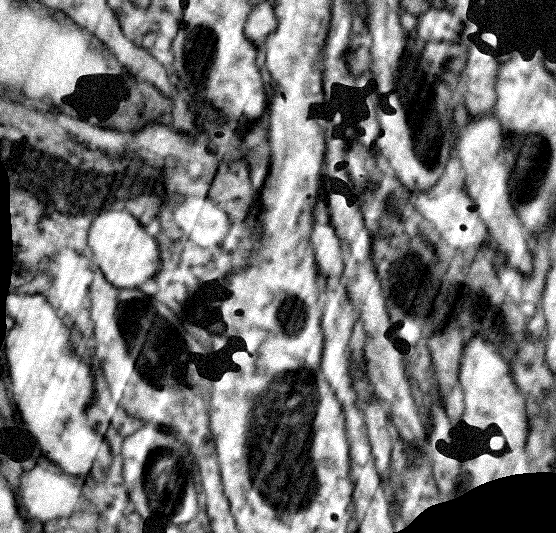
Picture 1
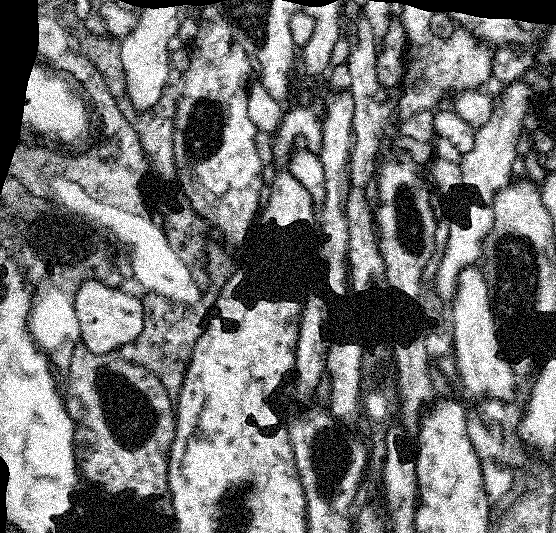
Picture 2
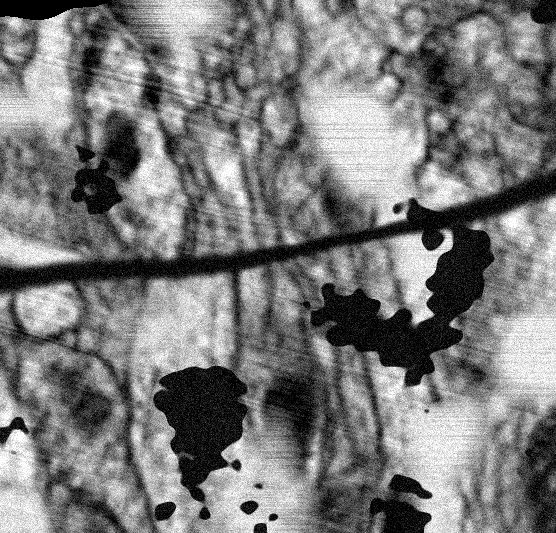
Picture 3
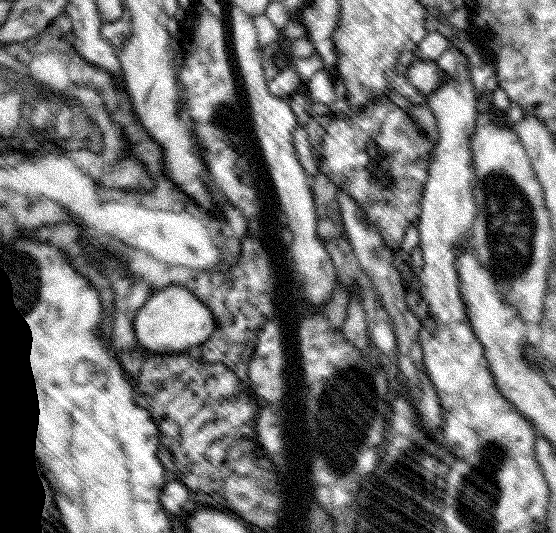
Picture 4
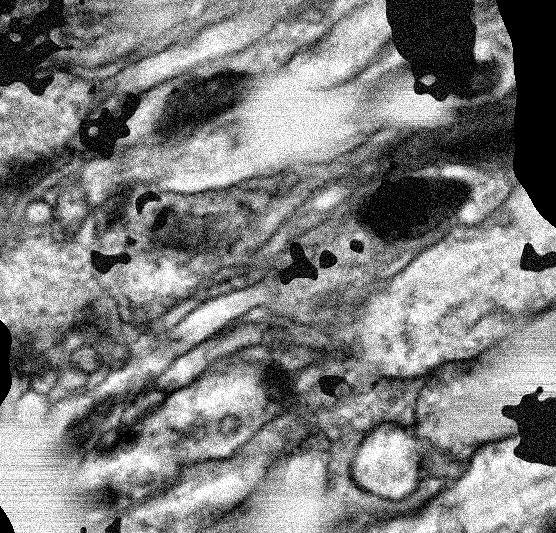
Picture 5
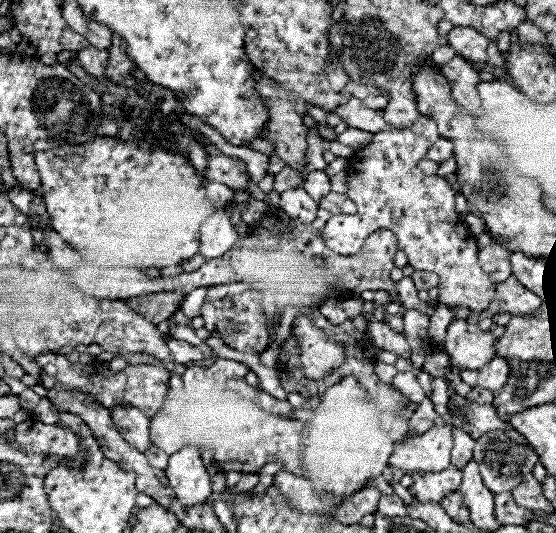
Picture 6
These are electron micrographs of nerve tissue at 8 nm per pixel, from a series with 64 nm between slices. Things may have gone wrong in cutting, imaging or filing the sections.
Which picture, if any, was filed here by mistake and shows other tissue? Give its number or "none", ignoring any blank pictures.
6

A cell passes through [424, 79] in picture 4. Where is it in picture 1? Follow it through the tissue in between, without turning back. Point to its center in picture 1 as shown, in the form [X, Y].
[436, 26]

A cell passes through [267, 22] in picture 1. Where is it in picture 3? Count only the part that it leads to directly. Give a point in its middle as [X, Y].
[174, 119]

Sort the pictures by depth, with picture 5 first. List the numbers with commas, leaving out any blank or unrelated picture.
5, 4, 3, 2, 1

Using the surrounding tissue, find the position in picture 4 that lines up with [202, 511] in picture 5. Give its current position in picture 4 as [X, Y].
[160, 134]

